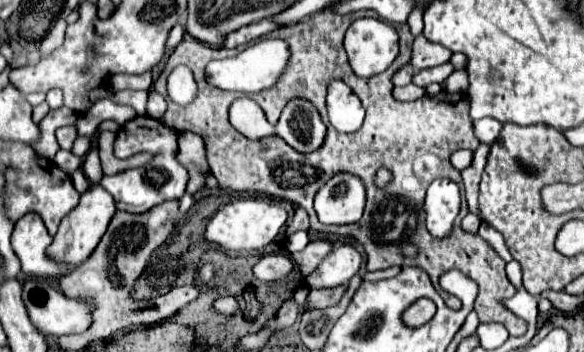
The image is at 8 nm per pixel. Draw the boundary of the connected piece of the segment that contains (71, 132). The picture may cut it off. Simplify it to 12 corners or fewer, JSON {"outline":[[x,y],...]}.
{"outline":[[62,126],[56,130],[58,146],[72,148],[76,140],[74,126]]}

